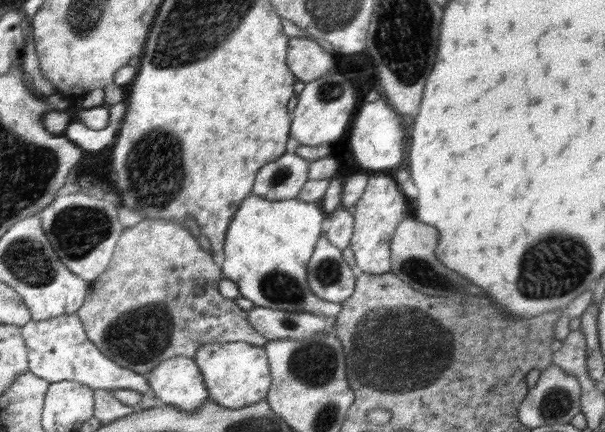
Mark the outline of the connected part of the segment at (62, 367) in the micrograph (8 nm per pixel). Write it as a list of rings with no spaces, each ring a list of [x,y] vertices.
[[[76,312],[48,318],[21,326],[23,339],[27,343],[28,368],[32,373],[46,378],[51,383],[58,381],[75,381],[95,389],[134,389],[138,393],[148,393],[150,384],[145,376],[134,373],[116,365],[114,361],[103,357],[103,354],[87,338],[80,317]]]

